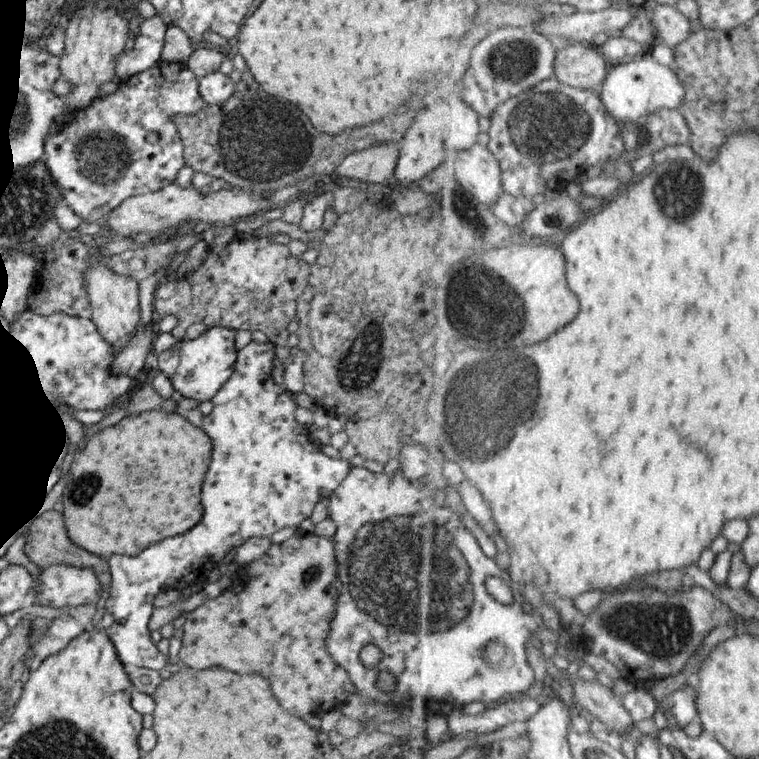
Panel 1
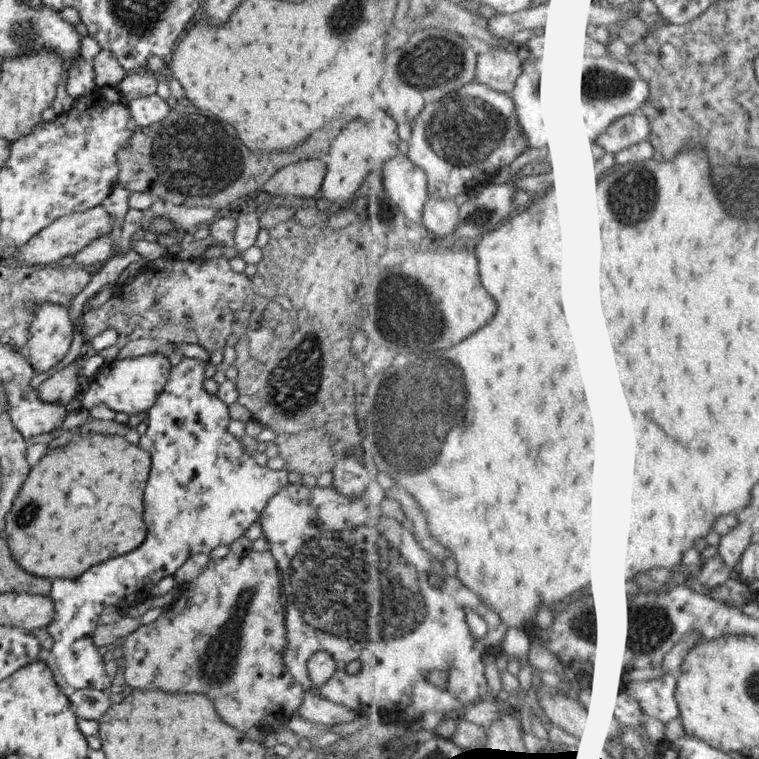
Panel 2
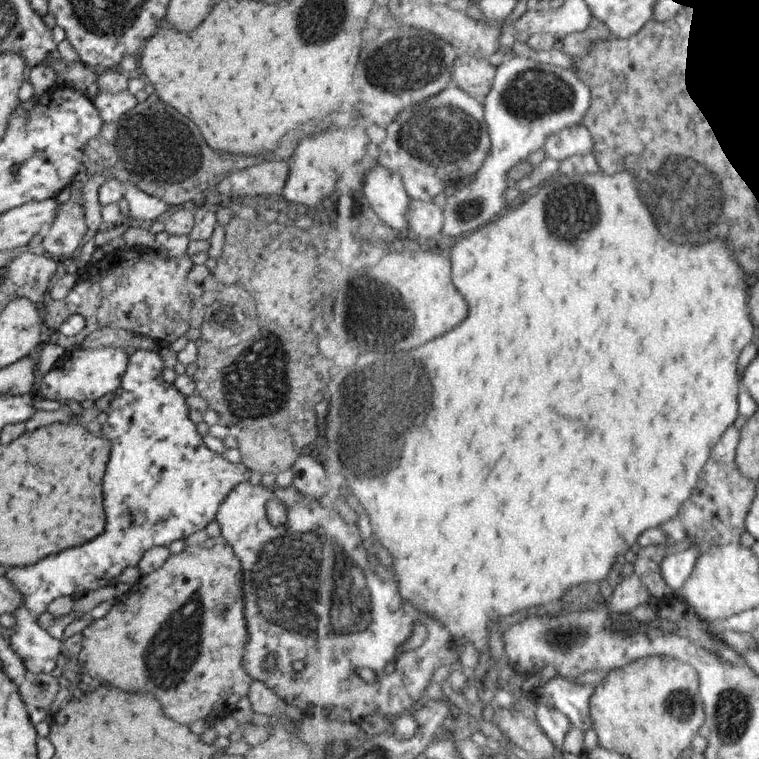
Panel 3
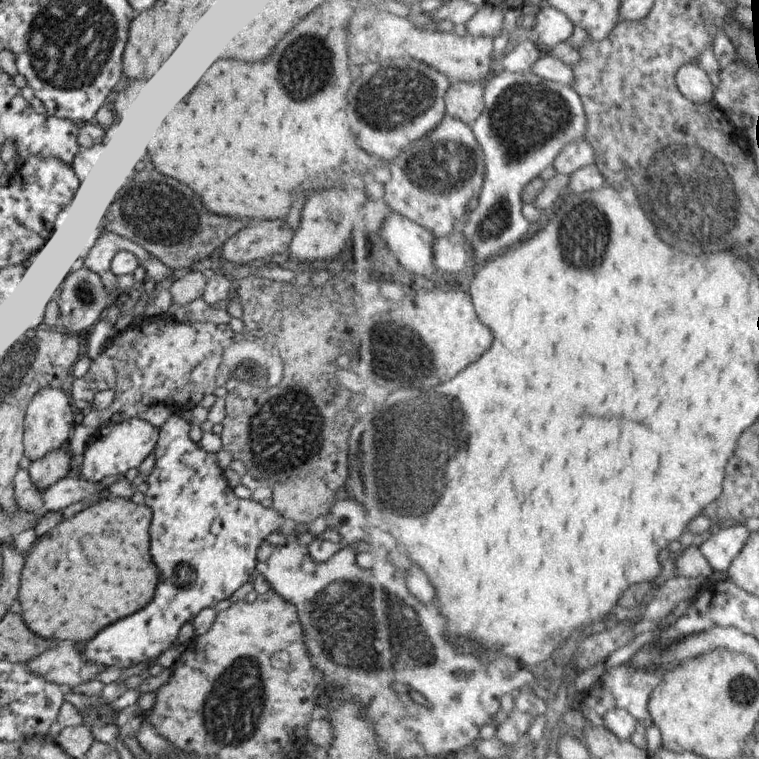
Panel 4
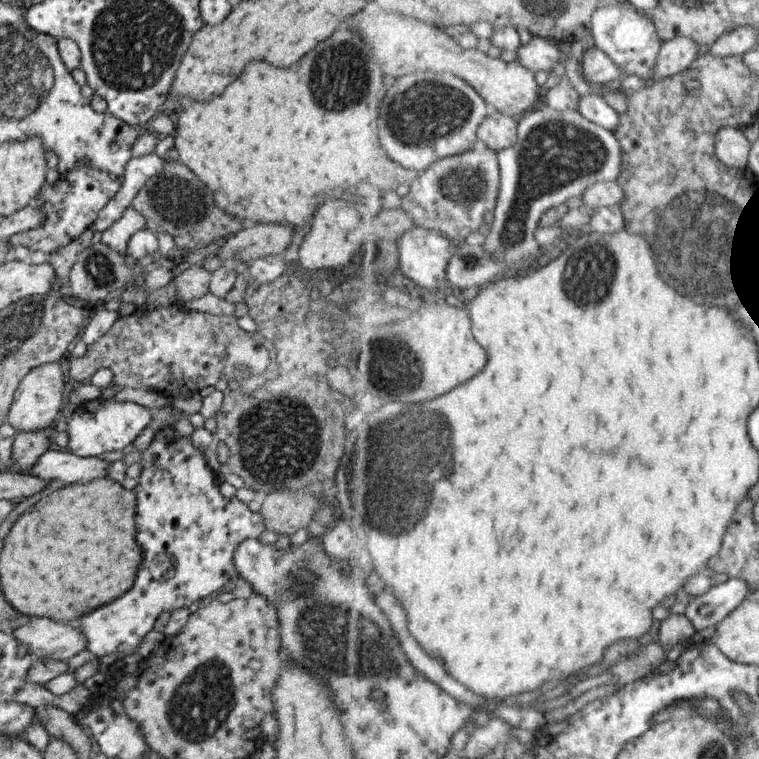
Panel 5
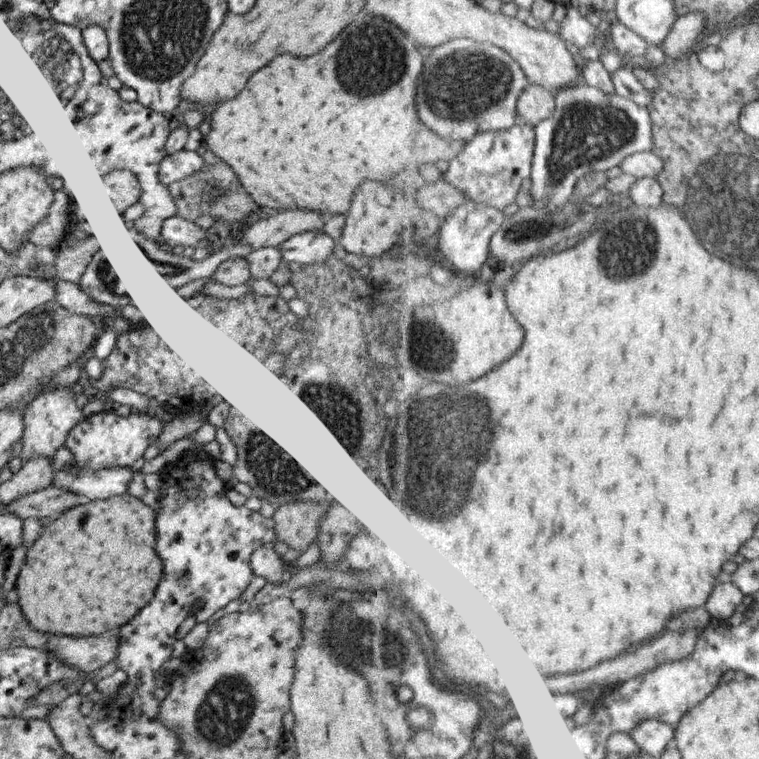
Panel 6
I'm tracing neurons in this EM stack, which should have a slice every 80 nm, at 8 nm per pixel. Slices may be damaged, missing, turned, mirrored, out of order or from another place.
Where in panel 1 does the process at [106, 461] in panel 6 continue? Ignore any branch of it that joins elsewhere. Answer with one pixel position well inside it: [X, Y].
[196, 369]

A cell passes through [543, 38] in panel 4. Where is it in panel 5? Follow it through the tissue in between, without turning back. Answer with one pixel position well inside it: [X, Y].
[599, 69]

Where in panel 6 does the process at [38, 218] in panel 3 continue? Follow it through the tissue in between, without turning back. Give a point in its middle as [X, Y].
[15, 297]

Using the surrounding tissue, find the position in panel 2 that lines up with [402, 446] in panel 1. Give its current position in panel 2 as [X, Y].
[338, 455]

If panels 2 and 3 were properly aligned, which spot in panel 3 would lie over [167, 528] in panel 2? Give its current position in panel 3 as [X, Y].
[126, 517]

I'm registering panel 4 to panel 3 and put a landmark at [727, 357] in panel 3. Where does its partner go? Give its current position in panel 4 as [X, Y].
[755, 348]

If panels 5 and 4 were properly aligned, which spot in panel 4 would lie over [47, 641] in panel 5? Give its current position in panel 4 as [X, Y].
[74, 662]

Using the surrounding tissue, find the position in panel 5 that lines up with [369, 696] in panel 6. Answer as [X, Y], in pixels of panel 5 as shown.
[342, 695]

